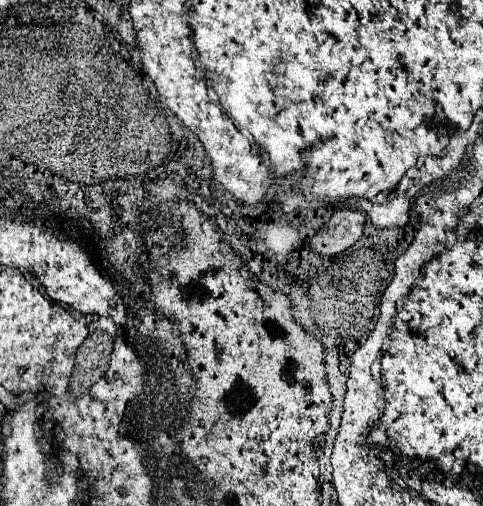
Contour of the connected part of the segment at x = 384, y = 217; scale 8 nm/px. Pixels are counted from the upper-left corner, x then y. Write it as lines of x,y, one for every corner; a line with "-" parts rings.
397,194
389,196
391,198
387,198
385,204
371,204
369,208
365,208
365,212
369,214
373,226
377,226
377,229
403,227
409,221
411,206
407,208
407,204
403,202
405,198
399,198

